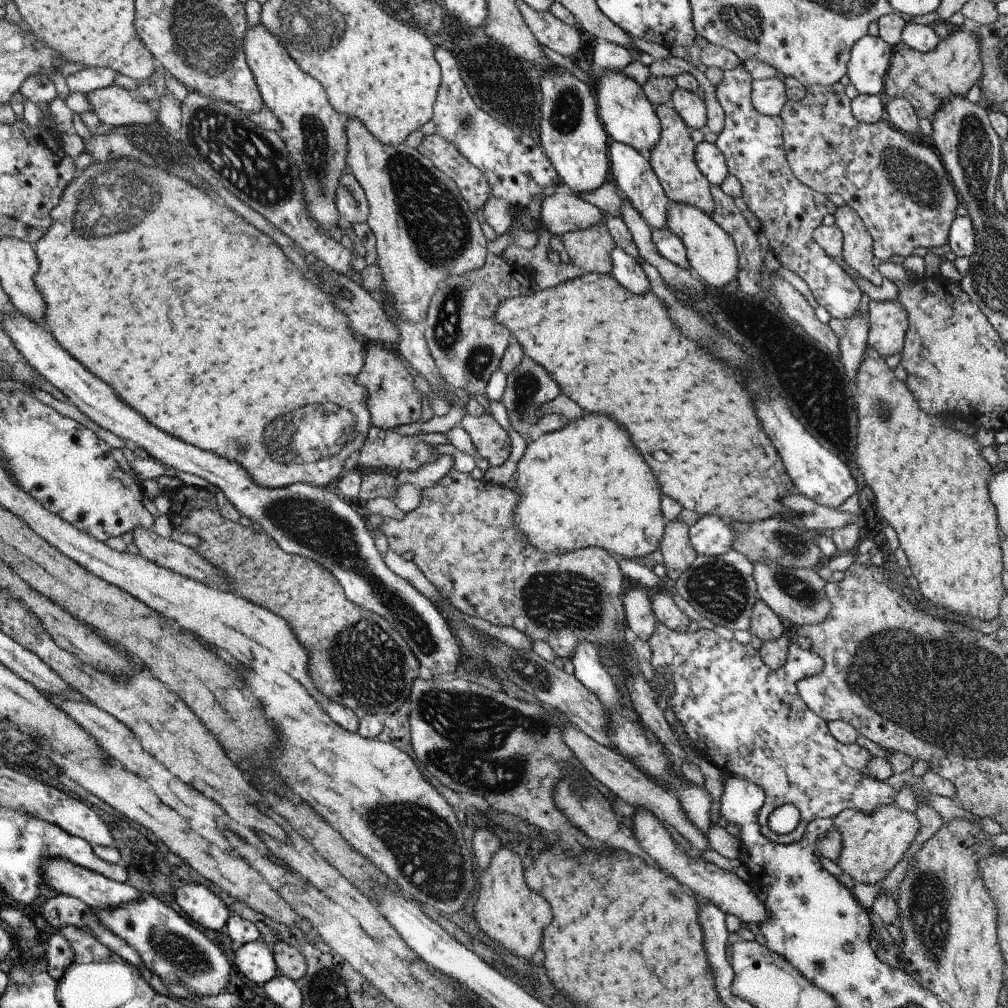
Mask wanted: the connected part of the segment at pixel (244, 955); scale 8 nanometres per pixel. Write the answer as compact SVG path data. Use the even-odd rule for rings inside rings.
M260 939L258 942L248 942L242 947L237 946L235 951L236 968L247 979L263 986L275 979L276 964L274 964L272 952L264 942L260 942Z

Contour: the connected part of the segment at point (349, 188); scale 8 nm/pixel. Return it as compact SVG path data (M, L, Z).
M349 170L344 171L339 178L335 202L342 225L367 222L370 216L370 205L367 202L366 190Z

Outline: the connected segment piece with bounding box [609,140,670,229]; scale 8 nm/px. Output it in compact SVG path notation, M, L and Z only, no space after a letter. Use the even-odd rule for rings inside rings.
M619 141L609 142L610 180L616 181L618 188L632 207L655 229L667 228L667 210L669 199L666 197L656 174L652 171L646 154Z

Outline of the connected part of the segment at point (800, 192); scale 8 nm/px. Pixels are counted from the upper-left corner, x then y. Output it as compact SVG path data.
M737 65L736 67L733 67L732 69L726 70L723 72L723 80L720 80L720 83L716 86L716 97L718 99L718 103L720 103L720 106L722 109L724 109L724 115L726 115L726 122L724 124L724 130L720 132L720 135L718 135L718 140L716 140L715 146L720 150L720 152L723 153L723 156L726 160L726 165L729 171L729 175L733 175L739 182L740 185L743 187L743 200L745 204L748 206L749 211L752 212L753 216L756 216L757 220L760 220L761 223L761 231L763 232L764 236L768 239L770 250L774 253L774 256L777 257L778 262L780 262L780 265L784 266L784 268L788 268L790 272L794 272L794 274L798 274L806 284L808 284L808 287L810 288L810 291L812 292L812 295L814 296L814 299L816 300L816 303L819 306L822 306L830 313L830 316L836 319L848 319L850 316L853 316L855 313L858 313L860 301L862 297L862 292L860 291L860 288L857 286L856 282L854 282L854 279L851 278L844 270L836 264L834 258L831 258L826 254L826 250L820 246L820 244L817 244L814 241L813 233L815 232L815 229L818 226L822 225L822 220L824 216L827 214L834 215L837 207L834 205L834 203L828 198L828 196L815 192L814 190L811 190L808 186L805 186L804 184L801 184L797 179L796 176L792 173L792 170L790 169L790 164L787 162L787 155L784 151L784 142L783 142L783 121L780 119L780 116L769 116L769 115L762 115L756 108L754 108L752 100L751 100L751 83L753 82L751 74L740 65Z

